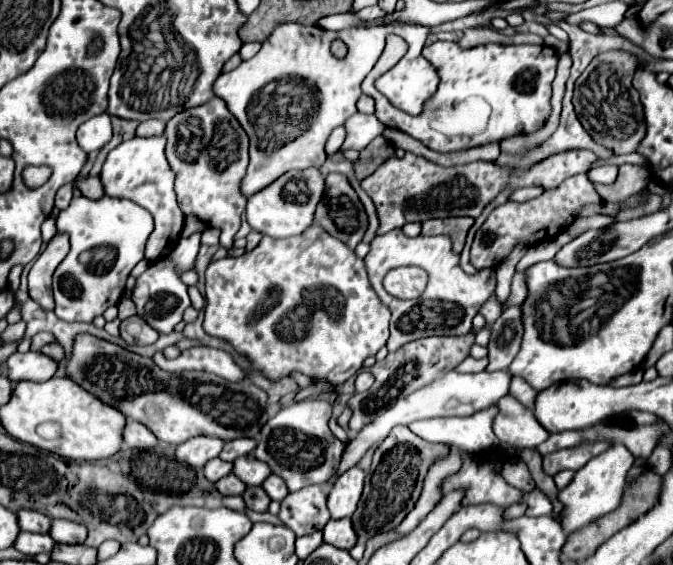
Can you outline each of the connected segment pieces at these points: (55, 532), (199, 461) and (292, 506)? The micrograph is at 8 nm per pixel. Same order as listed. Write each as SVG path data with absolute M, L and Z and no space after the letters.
M57 519L51 525L49 535L63 545L81 545L87 539L87 529L81 523L73 523L73 521L65 521L65 519Z
M193 437L181 445L177 445L177 459L191 465L191 467L205 467L205 461L217 457L223 449L223 441L217 437Z
M309 485L297 493L289 493L281 501L279 519L297 535L309 535L321 531L331 519L327 509L327 497L319 485Z

